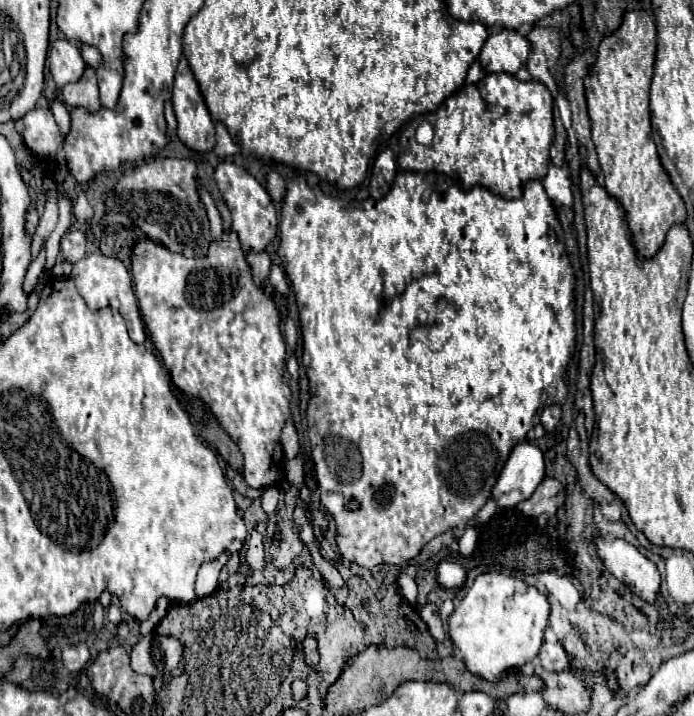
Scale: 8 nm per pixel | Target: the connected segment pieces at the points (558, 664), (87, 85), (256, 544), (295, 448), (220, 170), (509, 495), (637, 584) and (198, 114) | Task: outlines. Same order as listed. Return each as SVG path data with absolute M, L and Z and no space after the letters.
M559 641L543 643L539 659L547 671L571 671L571 657L567 655L567 651Z
M87 67L79 81L67 83L61 89L61 99L67 107L89 107L89 111L97 111L101 107L101 103L99 103L95 69Z
M253 529L249 533L249 539L247 539L245 545L247 545L247 549L245 549L247 565L255 571L263 569L263 565L265 565L265 547L263 547L263 537L259 535L257 529Z
M287 421L283 425L283 431L281 431L281 445L285 449L285 455L287 459L293 459L297 453L299 453L299 437L297 437L297 431L295 431L295 425L291 421Z
M221 163L215 171L217 187L231 211L231 221L233 221L233 231L239 237L239 243L243 251L265 251L277 233L277 209L271 201L271 195L267 189L243 167L235 163Z
M529 441L517 443L493 487L493 499L499 507L515 507L533 495L543 477L545 459L541 449Z
M597 537L595 545L605 567L621 583L625 583L635 595L639 595L647 603L653 603L657 599L661 575L653 561L649 561L631 543L623 539L607 543L603 537Z
M183 57L177 73L175 73L175 87L173 87L173 109L177 117L177 137L183 145L193 151L205 153L215 147L215 123L205 107L205 101L199 93L197 81Z

